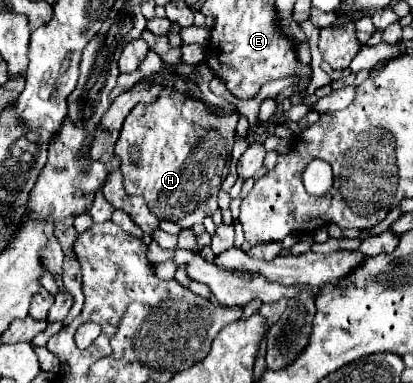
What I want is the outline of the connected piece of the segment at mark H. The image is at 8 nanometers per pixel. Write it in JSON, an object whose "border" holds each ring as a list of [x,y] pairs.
{"border":[[[165,88],[151,104],[137,104],[121,128],[121,136],[115,144],[115,154],[121,162],[125,190],[129,194],[143,196],[149,210],[159,220],[171,220],[181,228],[191,228],[203,222],[203,218],[217,212],[217,194],[223,180],[229,176],[233,134],[239,122],[239,114],[211,114],[209,106],[193,96],[185,96],[177,88]]]}

